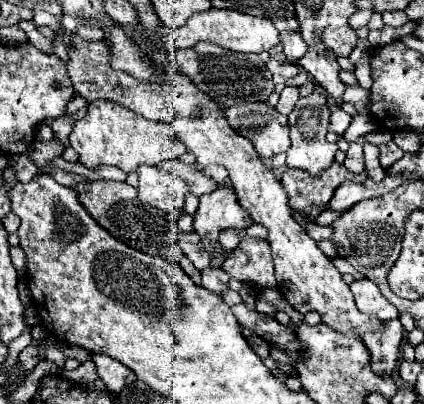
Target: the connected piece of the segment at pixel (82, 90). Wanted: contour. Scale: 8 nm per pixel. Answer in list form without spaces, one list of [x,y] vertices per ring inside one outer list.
[[[70,33],[70,37],[74,47],[70,49],[68,75],[72,79],[76,95],[86,97],[88,101],[96,99],[114,101],[150,121],[166,121],[178,131],[178,137],[188,147],[188,151],[196,155],[202,167],[218,163],[228,169],[238,203],[248,211],[254,223],[260,223],[268,229],[268,243],[276,265],[278,289],[296,311],[300,313],[316,311],[322,317],[324,325],[342,333],[364,335],[384,329],[384,323],[380,319],[374,319],[372,315],[364,315],[358,311],[352,299],[352,291],[344,283],[332,259],[328,259],[318,249],[316,241],[310,239],[306,231],[292,219],[286,191],[276,179],[276,175],[256,155],[252,143],[248,143],[248,139],[240,137],[236,131],[230,129],[224,111],[208,95],[204,95],[186,75],[166,73],[166,77],[162,77],[166,79],[166,83],[160,85],[136,81],[134,77],[122,71],[114,71],[110,67],[110,51],[104,41],[88,43],[82,41],[76,33]]]

